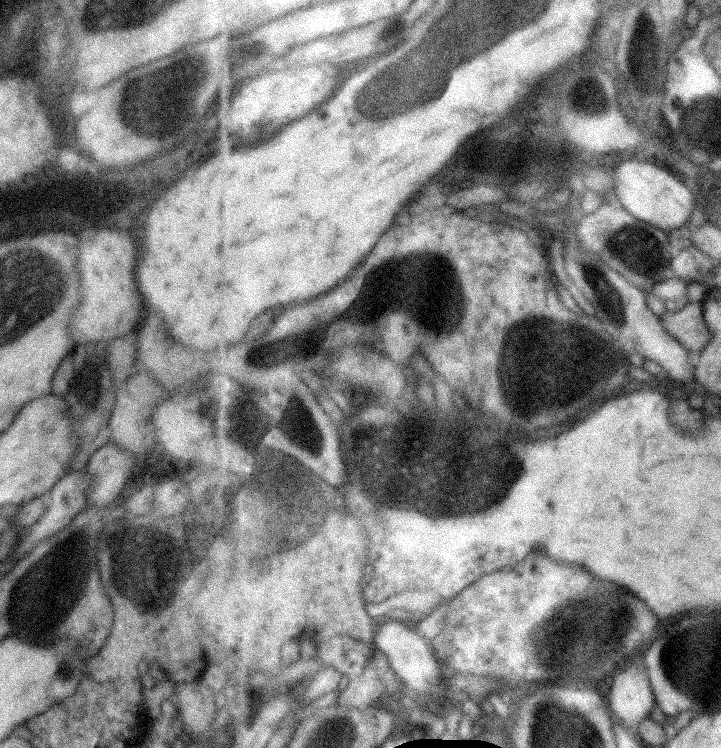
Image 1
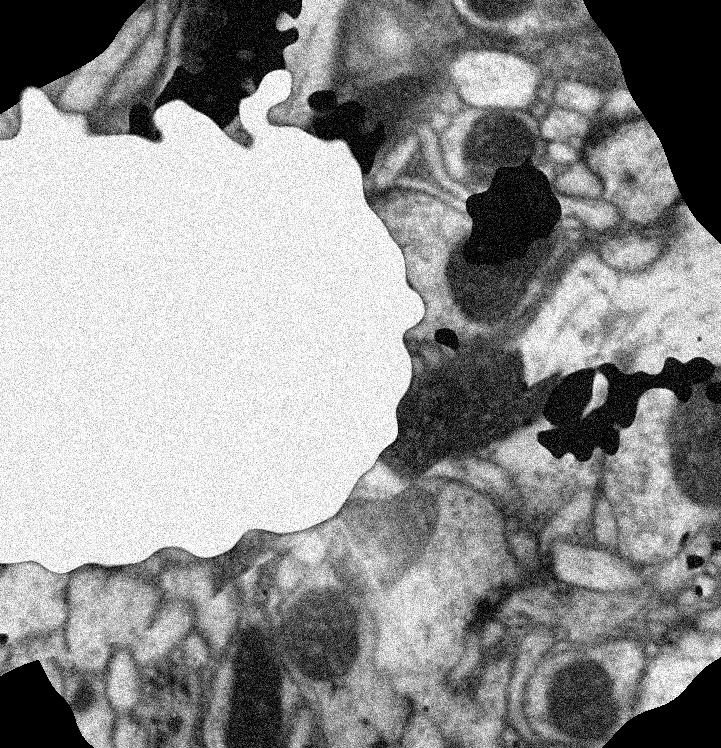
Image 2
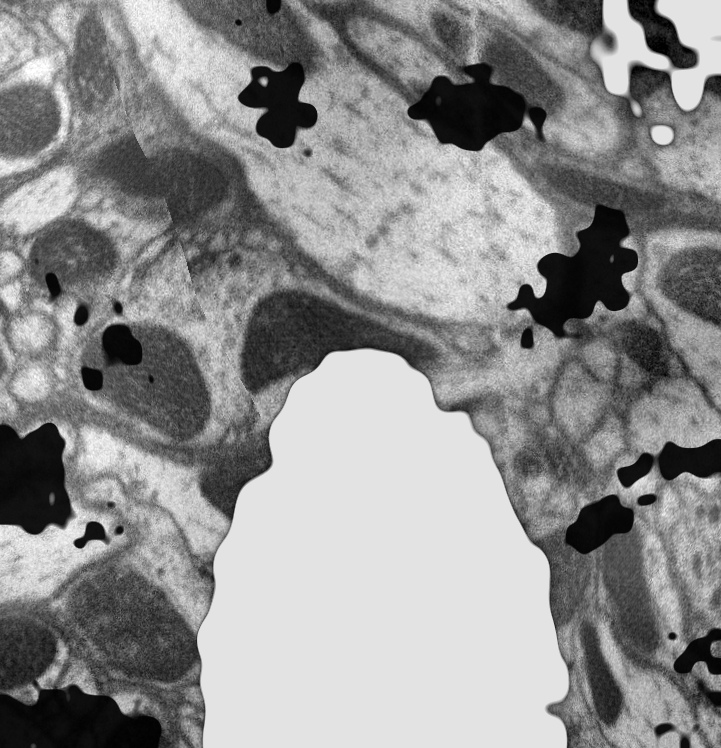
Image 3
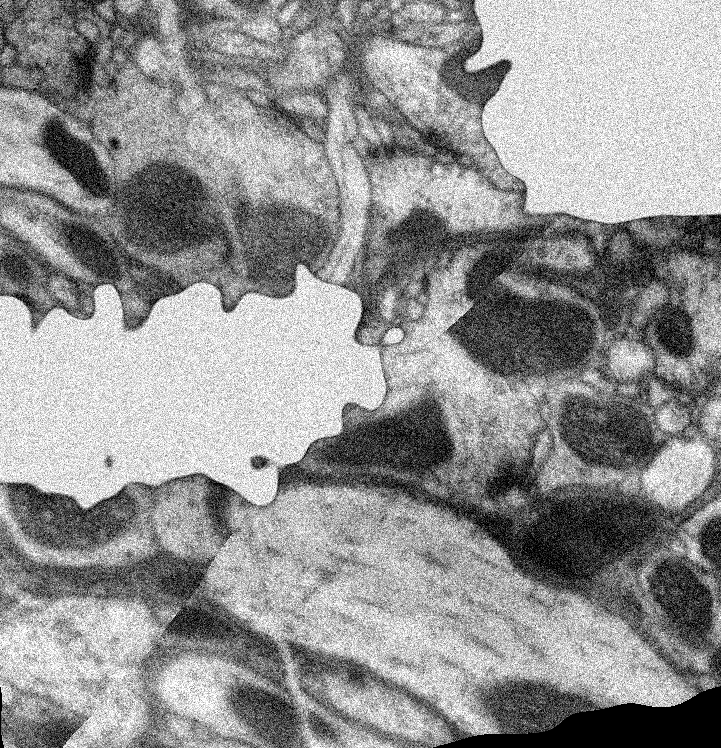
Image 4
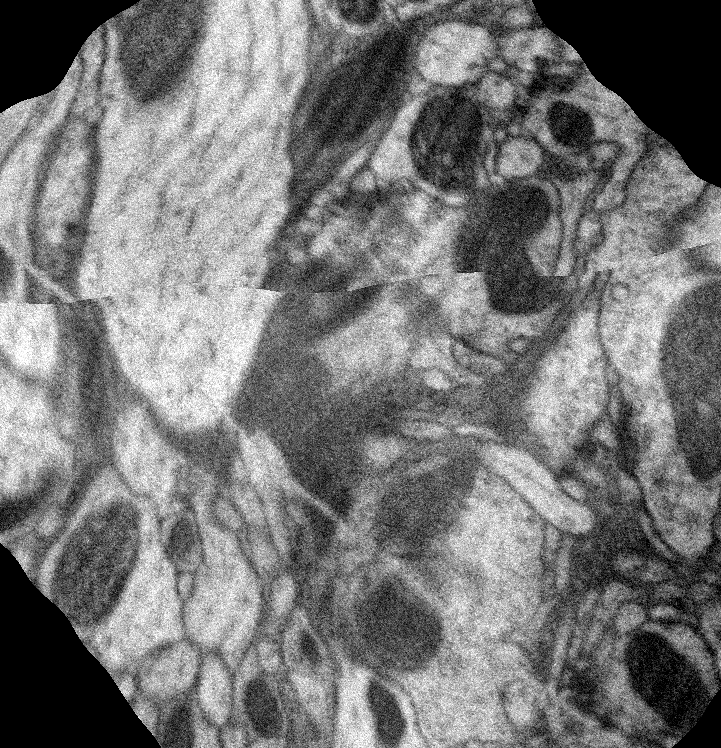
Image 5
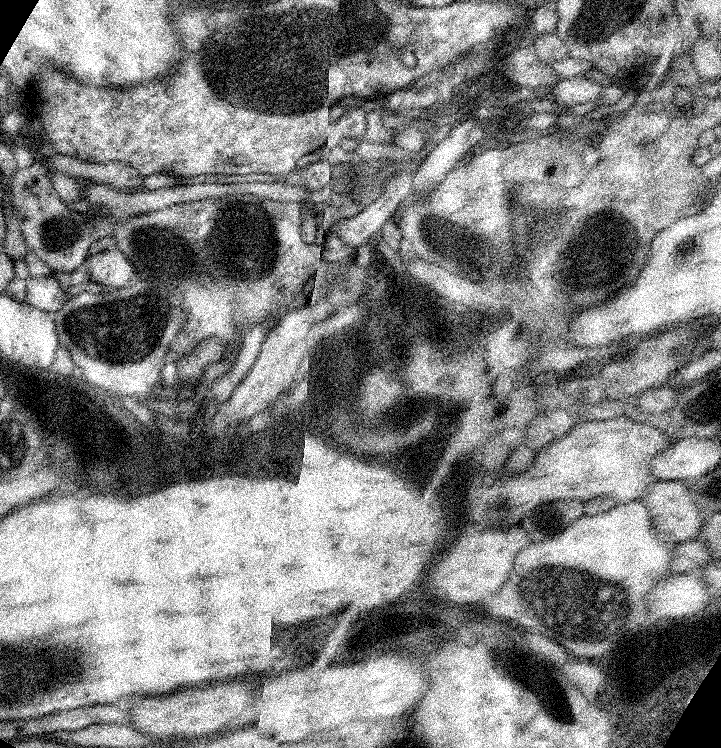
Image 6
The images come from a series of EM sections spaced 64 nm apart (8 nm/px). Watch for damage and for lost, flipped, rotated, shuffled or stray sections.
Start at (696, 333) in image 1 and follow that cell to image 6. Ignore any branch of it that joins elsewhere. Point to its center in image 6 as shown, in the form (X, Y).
(109, 267)

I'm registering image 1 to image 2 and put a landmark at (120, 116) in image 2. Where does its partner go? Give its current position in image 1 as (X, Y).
(320, 67)

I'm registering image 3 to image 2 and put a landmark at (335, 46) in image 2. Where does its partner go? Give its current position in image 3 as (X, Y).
(179, 95)

